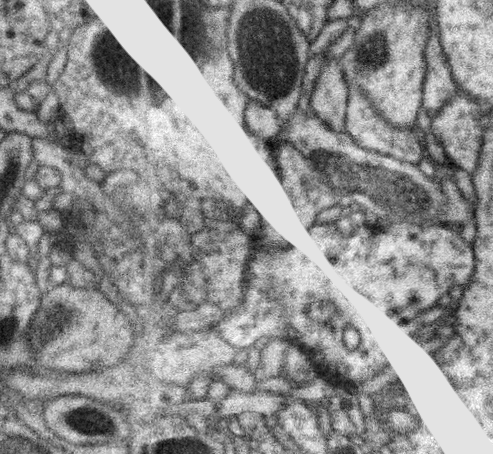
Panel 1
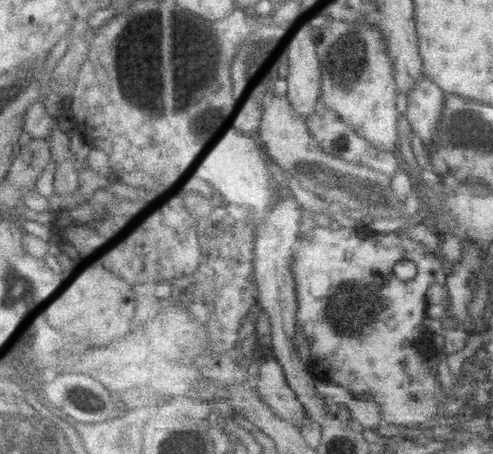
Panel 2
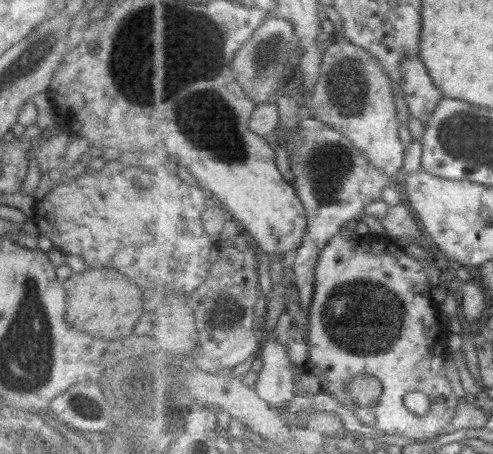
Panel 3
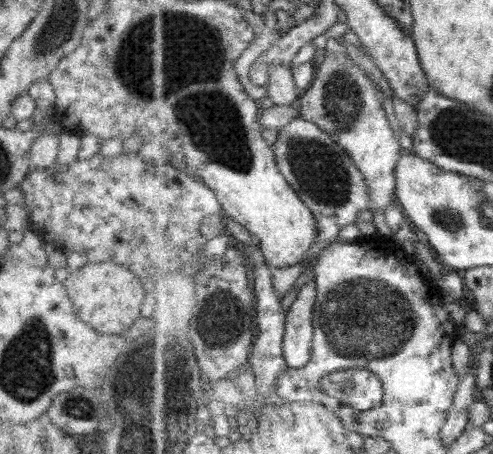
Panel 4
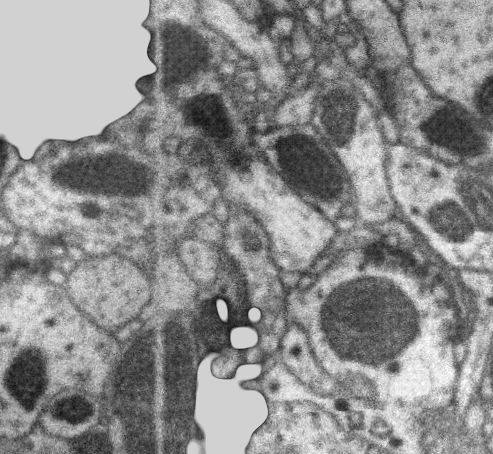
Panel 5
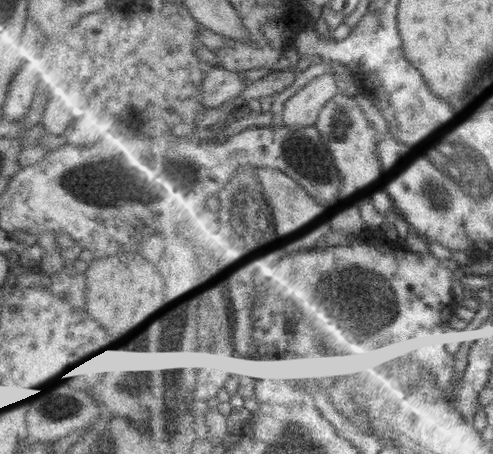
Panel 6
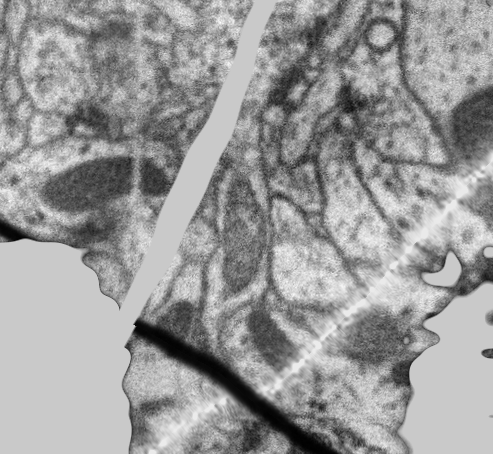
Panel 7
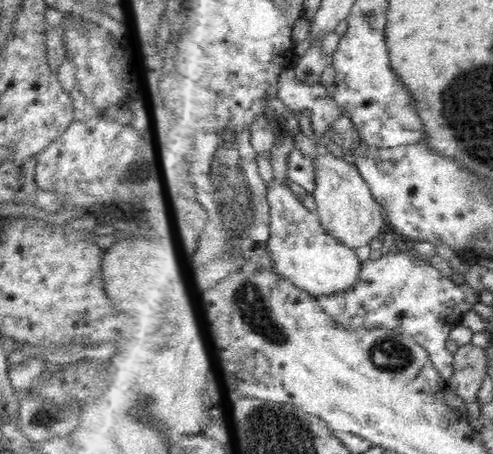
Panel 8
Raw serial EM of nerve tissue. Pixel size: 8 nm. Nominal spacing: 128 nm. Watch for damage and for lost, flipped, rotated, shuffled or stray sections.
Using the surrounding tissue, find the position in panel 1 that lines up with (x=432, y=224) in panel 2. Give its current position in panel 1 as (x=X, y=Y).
(x=449, y=218)

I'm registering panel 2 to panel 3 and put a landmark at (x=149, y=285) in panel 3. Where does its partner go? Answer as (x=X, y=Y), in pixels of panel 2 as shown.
(x=139, y=274)

